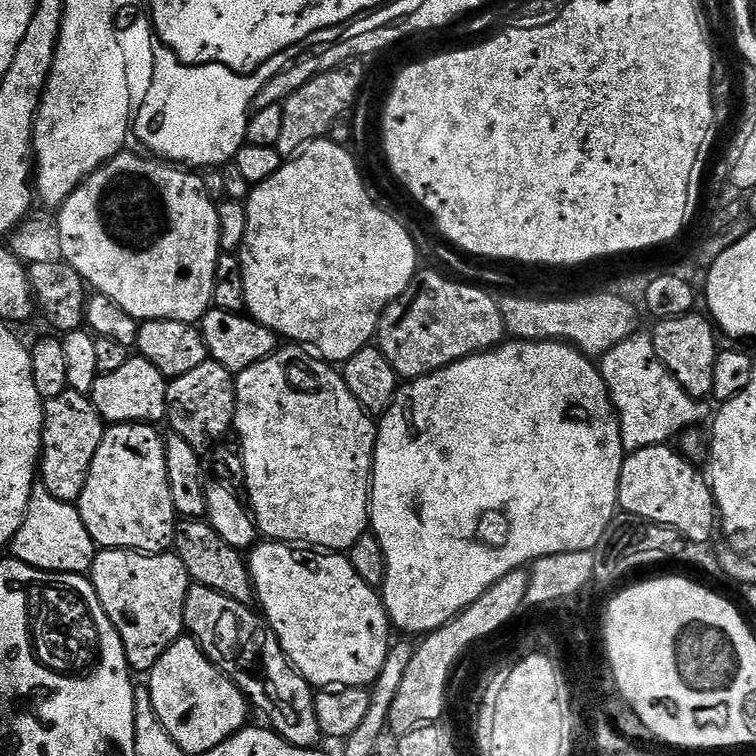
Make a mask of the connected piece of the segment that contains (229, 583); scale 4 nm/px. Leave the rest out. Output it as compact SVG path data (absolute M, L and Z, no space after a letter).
M207 519L184 520L176 530L174 552L195 583L206 586L226 598L234 598L240 604L253 603L252 575L248 573L245 557L234 546L230 546L230 542L225 542L219 536L218 530L208 525Z

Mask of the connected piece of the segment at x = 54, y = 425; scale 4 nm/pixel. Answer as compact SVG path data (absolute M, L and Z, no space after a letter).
M67 390L56 398L44 401L44 429L38 461L38 480L43 488L54 494L54 498L67 504L79 501L86 486L86 478L90 474L90 462L94 462L94 454L98 454L98 446L102 446L105 431L106 421L98 414L98 410L85 393Z

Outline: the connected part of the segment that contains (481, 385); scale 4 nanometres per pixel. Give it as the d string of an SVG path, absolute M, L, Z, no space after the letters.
M513 339L491 348L489 352L467 356L428 376L401 383L392 405L378 420L376 457L372 460L370 485L370 530L384 555L382 599L391 627L395 631L397 628L405 632L405 637L423 638L429 632L446 626L446 622L453 620L459 612L478 602L478 598L482 598L482 594L486 594L494 582L506 578L506 574L554 554L592 552L610 526L613 516L617 515L620 471L625 455L620 423L599 367L583 352L563 340Z

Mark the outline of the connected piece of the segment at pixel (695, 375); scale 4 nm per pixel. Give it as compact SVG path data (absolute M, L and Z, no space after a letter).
M689 314L678 318L670 318L669 320L656 320L654 324L656 329L651 329L650 335L654 342L654 350L658 350L658 358L664 363L670 375L676 379L678 386L682 386L682 390L686 390L686 394L690 394L694 399L704 402L712 396L714 362L718 351L718 345L716 345L718 332L713 321L707 315L704 315L705 317L696 315Z

